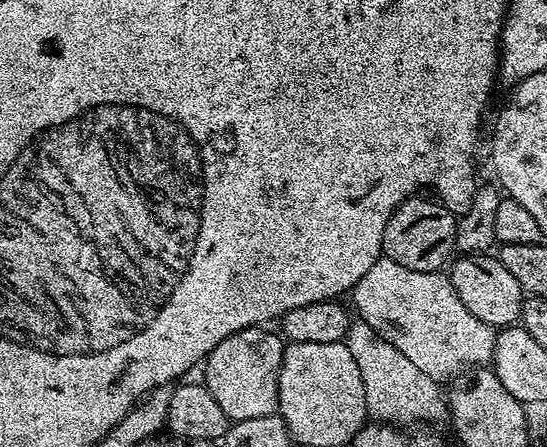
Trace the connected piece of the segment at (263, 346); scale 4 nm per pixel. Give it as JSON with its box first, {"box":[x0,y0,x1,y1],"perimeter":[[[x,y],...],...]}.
{"box":[203,325,286,422],"perimeter":[[[263,325],[239,330],[215,346],[203,363],[203,385],[207,386],[210,396],[218,400],[222,412],[226,412],[232,422],[277,413],[280,404],[278,380],[286,342],[277,331],[276,334],[272,328]]]}

